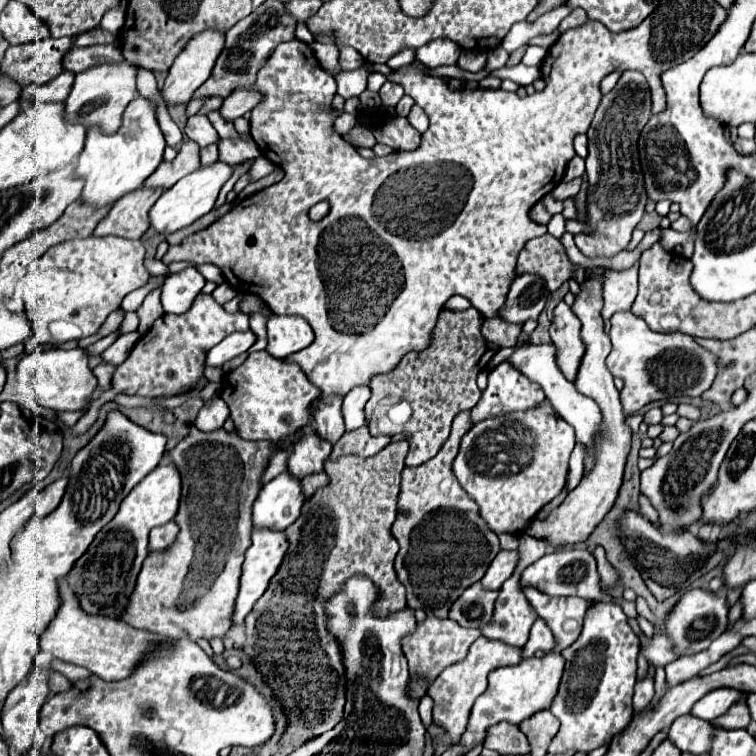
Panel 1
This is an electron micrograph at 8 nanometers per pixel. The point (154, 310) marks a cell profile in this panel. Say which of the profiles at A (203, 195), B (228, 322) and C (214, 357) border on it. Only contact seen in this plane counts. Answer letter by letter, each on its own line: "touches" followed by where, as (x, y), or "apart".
A: apart
B: touches (153, 324)
C: apart

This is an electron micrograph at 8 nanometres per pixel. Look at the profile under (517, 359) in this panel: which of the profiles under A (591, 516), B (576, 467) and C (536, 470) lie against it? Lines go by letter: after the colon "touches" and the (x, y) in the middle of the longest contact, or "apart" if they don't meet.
A: touches (598, 425)
B: touches (585, 454)
C: touches (563, 419)

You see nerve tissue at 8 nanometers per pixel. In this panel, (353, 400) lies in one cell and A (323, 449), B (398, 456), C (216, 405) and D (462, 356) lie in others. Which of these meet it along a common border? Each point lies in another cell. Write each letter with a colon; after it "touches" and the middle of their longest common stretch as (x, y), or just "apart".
A: apart
B: apart
C: apart
D: touches (365, 404)

